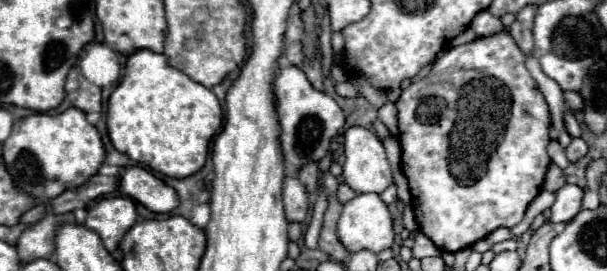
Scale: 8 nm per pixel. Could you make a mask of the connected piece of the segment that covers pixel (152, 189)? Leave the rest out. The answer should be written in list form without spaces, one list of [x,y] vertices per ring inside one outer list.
[[[138,166],[124,170],[120,180],[120,190],[156,214],[172,212],[180,204],[174,188],[166,186],[152,172]]]

